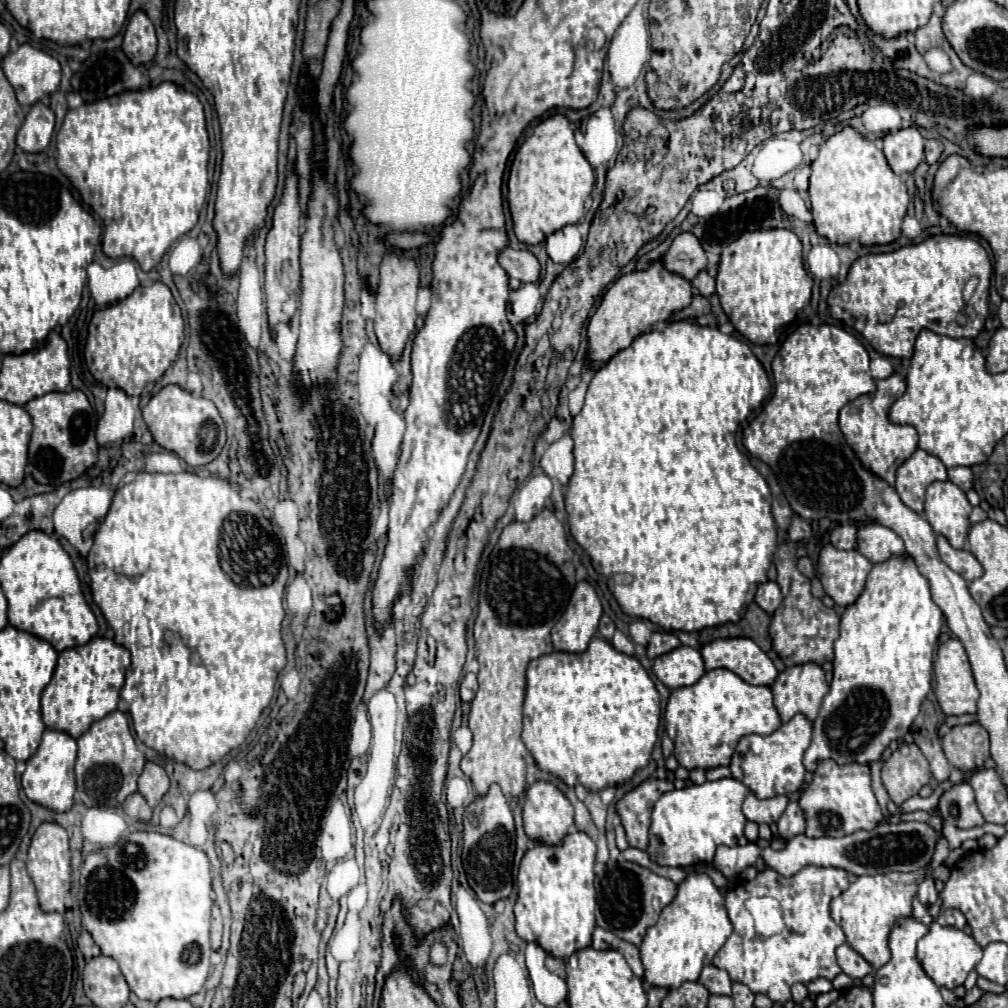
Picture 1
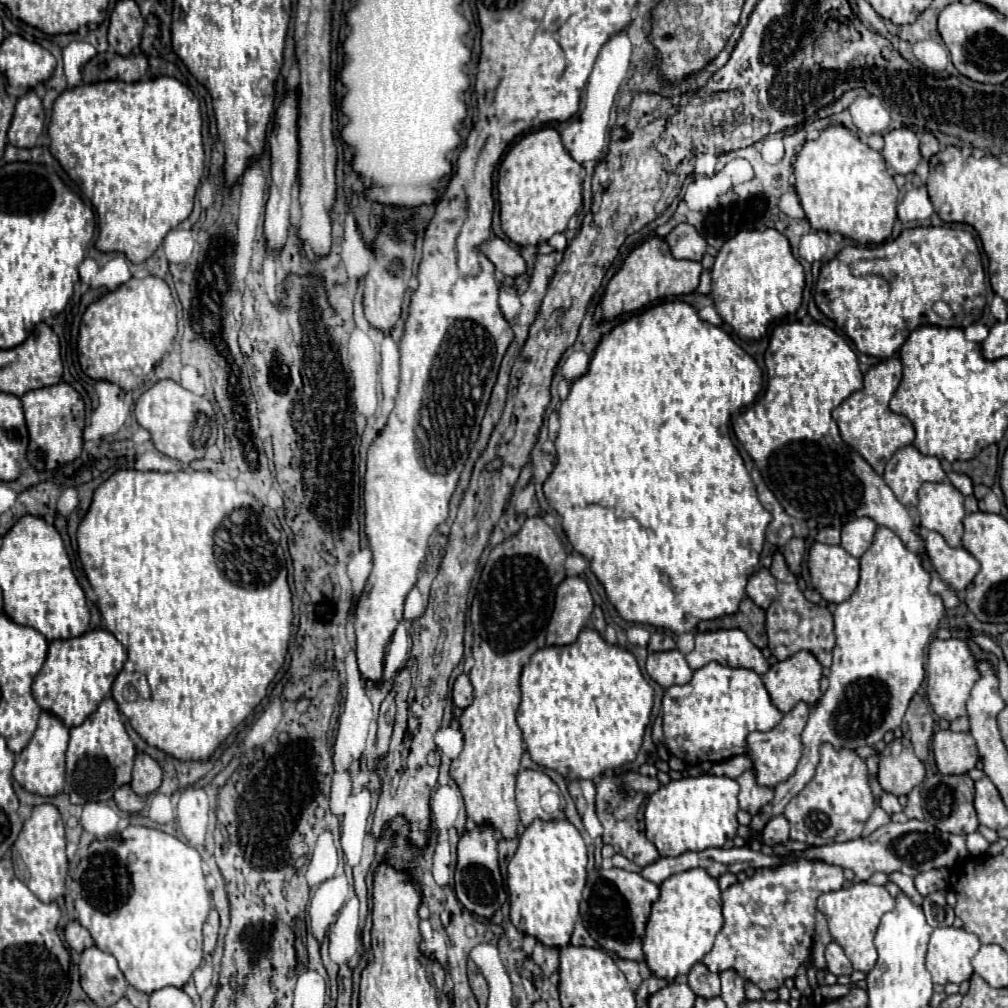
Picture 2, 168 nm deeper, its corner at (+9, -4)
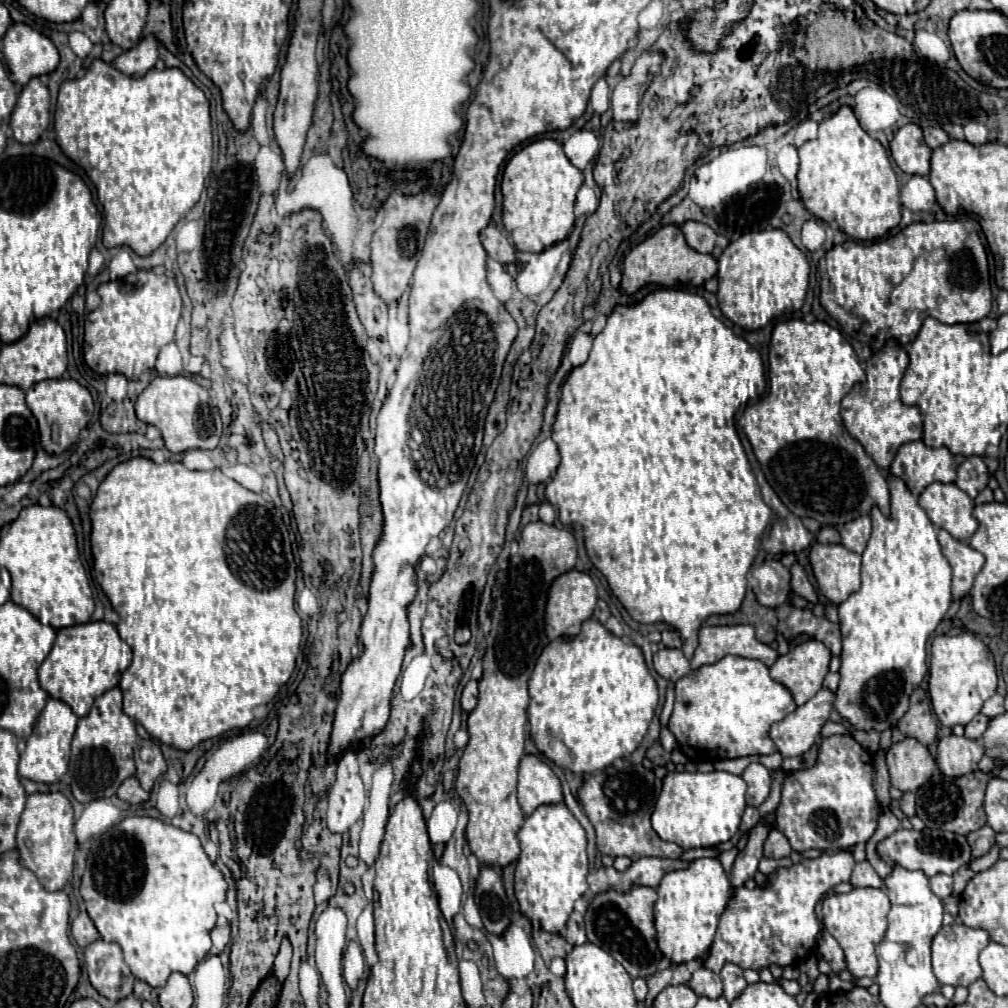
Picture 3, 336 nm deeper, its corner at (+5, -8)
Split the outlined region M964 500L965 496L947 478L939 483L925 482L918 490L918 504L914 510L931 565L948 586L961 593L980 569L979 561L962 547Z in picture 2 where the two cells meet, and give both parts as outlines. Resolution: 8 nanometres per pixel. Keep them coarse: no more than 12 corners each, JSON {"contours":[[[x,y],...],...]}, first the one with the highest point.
{"contours":[[[947,478],[923,483],[919,530],[962,546],[965,496]],[[939,532],[923,537],[929,561],[948,586],[962,593],[979,561]]]}

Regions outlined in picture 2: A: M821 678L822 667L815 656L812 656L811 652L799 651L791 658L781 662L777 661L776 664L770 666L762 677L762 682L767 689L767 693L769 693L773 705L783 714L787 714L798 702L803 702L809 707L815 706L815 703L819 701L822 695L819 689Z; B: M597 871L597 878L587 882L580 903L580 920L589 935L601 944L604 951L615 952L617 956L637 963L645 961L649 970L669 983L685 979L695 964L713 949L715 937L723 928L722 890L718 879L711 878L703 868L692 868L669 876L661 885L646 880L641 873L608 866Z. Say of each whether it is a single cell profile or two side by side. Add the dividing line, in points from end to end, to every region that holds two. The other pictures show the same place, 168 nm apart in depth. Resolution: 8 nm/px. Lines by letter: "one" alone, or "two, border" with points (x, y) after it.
A: one
B: two, border (659, 885), (659, 895), (652, 904), (641, 942), (644, 960)

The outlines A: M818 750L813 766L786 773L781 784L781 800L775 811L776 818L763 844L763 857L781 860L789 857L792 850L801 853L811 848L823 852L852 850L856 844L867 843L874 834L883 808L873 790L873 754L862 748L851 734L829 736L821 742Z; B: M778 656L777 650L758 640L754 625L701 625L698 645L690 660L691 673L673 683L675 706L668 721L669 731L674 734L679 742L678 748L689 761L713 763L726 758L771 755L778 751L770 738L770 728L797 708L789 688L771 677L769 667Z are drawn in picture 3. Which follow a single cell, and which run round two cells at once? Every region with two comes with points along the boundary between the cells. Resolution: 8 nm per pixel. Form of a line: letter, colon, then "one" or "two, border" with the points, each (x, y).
A: two, border (772, 826), (784, 836), (792, 849)
B: two, border (768, 667), (759, 659), (727, 654), (712, 663), (705, 663), (691, 671)

